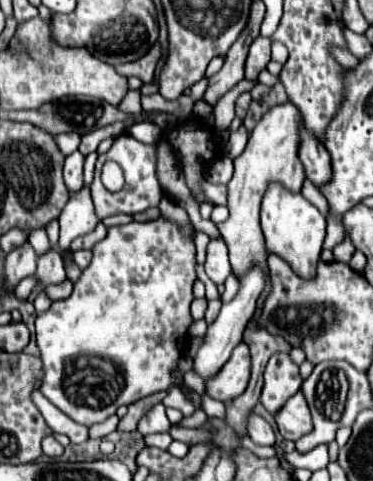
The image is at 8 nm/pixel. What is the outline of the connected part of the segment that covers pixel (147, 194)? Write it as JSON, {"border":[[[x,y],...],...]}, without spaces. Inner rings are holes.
{"border":[[[122,133],[120,137],[114,139],[112,147],[108,149],[108,153],[100,155],[98,161],[96,161],[96,171],[94,171],[94,183],[92,183],[92,201],[94,201],[94,207],[96,207],[96,215],[100,219],[108,217],[108,215],[118,215],[118,213],[128,213],[128,215],[134,215],[134,213],[140,213],[140,211],[146,211],[150,207],[158,207],[160,199],[164,197],[164,191],[158,183],[158,177],[156,177],[156,165],[158,165],[158,145],[146,145],[146,143],[140,143],[136,141],[134,137],[130,137],[128,133]],[[106,161],[116,161],[122,171],[124,171],[124,187],[116,193],[110,193],[104,189],[102,185],[102,179],[100,179],[100,173],[102,173],[102,167]]]}

